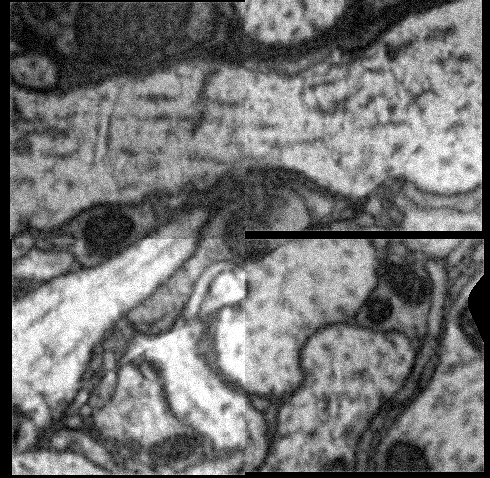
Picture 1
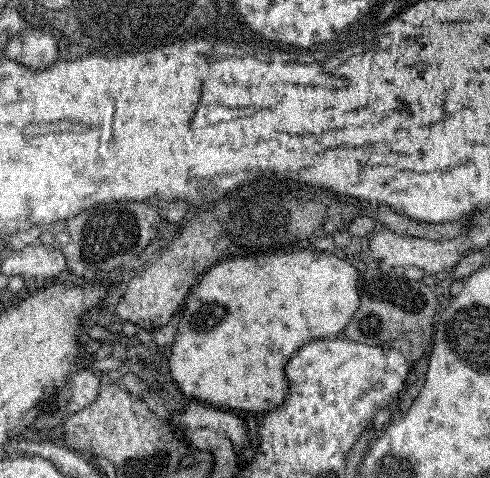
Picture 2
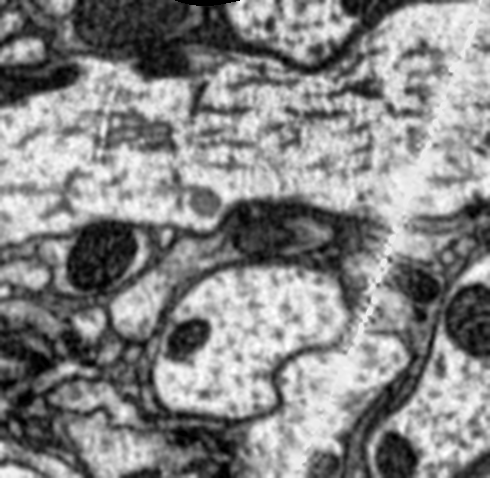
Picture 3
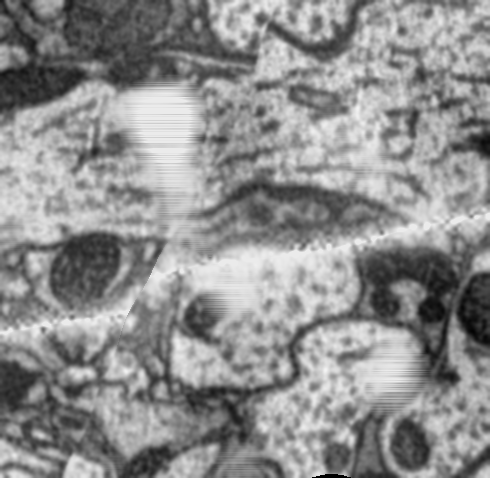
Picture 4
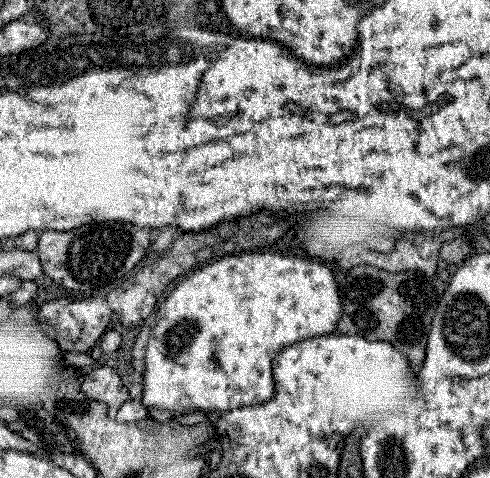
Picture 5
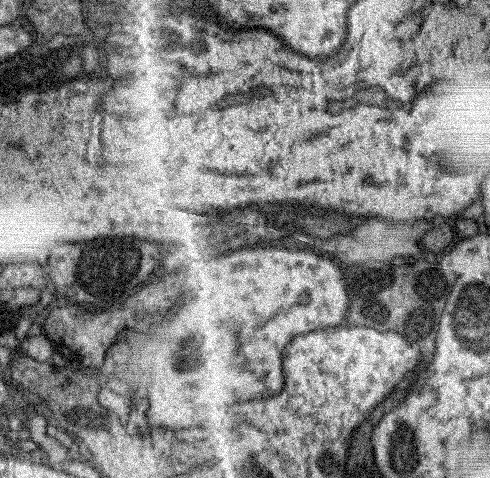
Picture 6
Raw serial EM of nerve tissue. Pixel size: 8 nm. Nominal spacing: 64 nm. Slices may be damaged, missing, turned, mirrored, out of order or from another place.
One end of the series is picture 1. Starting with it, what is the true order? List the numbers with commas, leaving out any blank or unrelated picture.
1, 2, 3, 4, 5, 6

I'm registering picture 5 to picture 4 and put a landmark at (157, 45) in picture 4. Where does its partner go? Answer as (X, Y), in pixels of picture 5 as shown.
(174, 26)

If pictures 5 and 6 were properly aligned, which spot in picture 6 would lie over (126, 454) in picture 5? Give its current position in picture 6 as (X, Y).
(138, 465)

